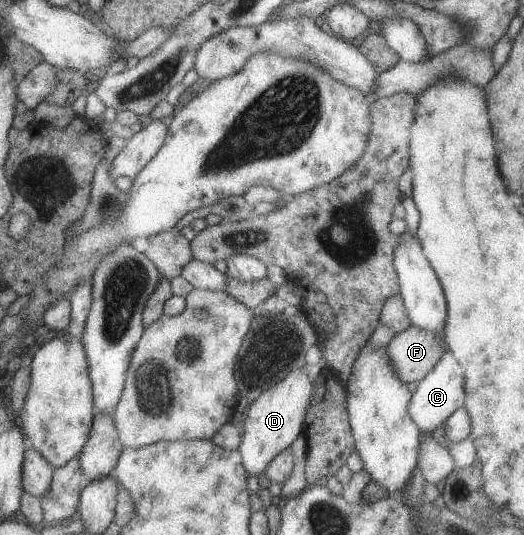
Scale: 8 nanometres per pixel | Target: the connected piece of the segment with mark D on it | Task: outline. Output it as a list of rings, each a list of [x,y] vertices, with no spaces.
[[[302,369],[292,370],[280,382],[258,395],[258,398],[246,408],[242,427],[242,442],[238,450],[248,474],[260,476],[268,463],[281,450],[290,447],[299,434],[304,432],[308,405],[315,391],[306,372]]]

